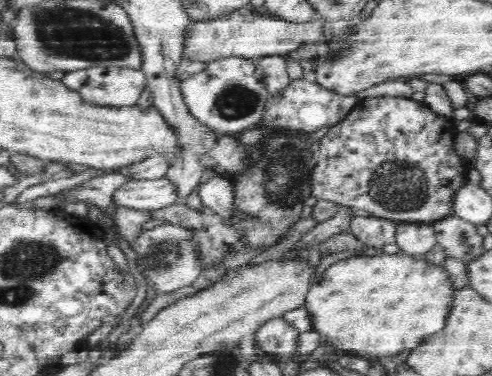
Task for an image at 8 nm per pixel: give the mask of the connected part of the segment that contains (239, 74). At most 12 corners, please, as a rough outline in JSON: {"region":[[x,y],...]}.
{"region":[[257,57],[210,61],[182,82],[192,115],[228,135],[270,95]]}

